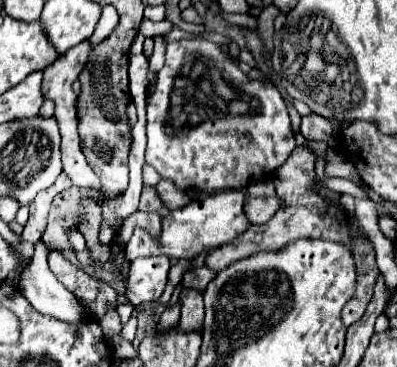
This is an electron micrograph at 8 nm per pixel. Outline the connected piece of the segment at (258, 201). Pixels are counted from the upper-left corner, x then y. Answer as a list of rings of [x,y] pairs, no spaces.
[[[249,196],[247,202],[247,216],[253,220],[251,224],[265,224],[281,206],[279,198],[253,198]]]

